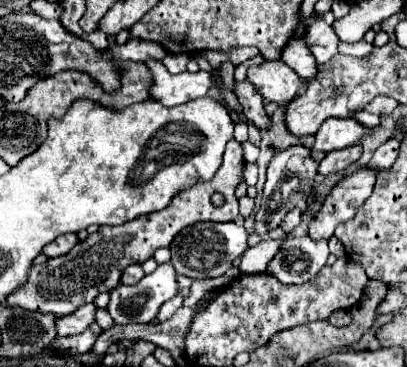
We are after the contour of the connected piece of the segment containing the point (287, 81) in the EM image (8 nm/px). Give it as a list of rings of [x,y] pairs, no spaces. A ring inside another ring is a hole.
[[[264,61],[250,67],[248,81],[266,101],[274,101],[278,105],[292,101],[302,89],[302,81],[296,77],[296,71],[288,69],[282,61]]]

